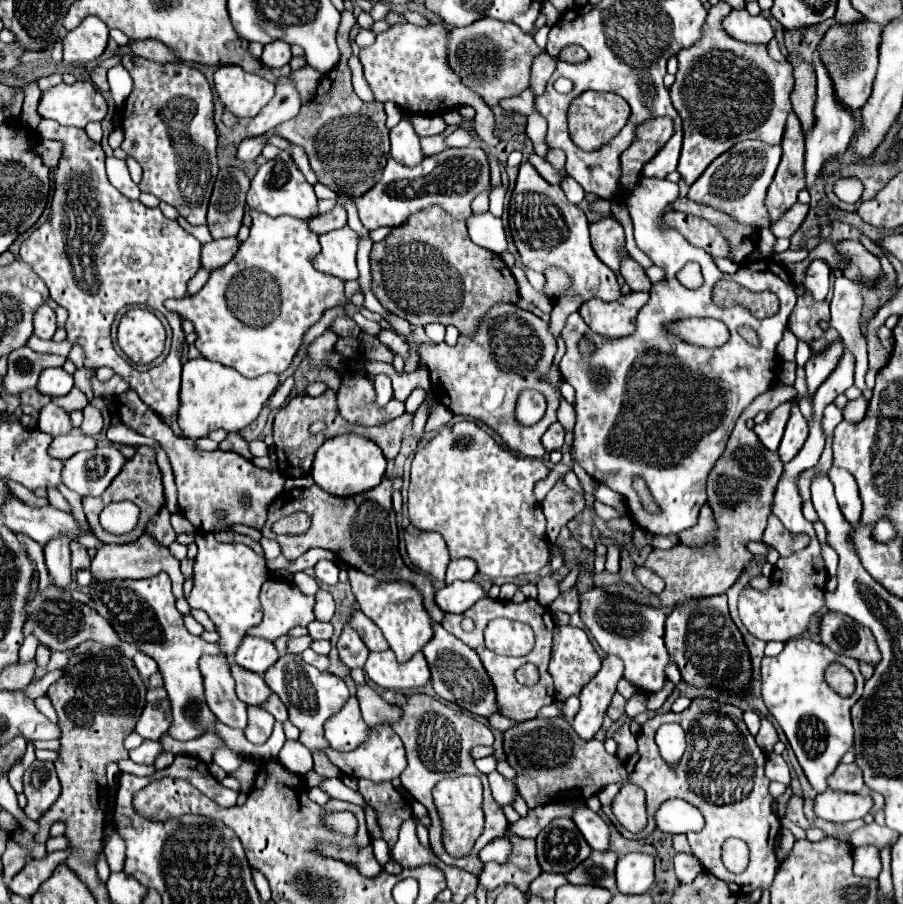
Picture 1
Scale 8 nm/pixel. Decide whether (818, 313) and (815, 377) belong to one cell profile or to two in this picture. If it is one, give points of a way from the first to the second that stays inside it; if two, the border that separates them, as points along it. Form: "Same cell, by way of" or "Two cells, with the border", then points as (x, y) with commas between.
Two cells, with the border (811, 355), (817, 356), (824, 354), (825, 351), (830, 349), (830, 346), (833, 346), (835, 343), (841, 341)

